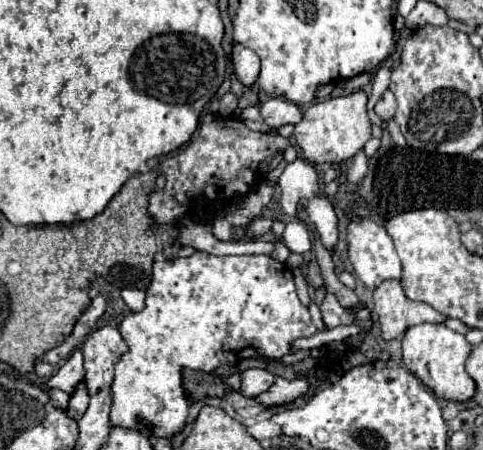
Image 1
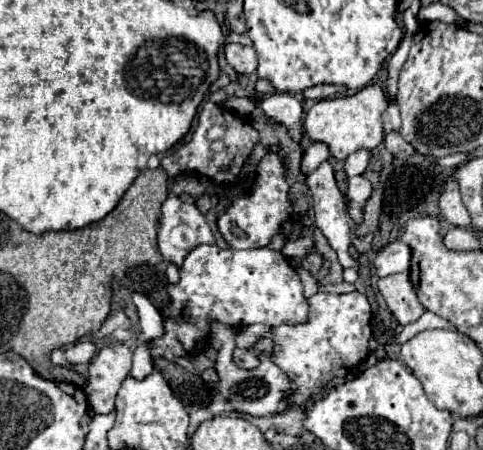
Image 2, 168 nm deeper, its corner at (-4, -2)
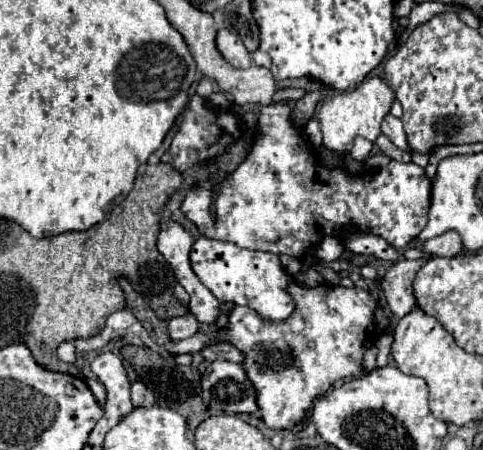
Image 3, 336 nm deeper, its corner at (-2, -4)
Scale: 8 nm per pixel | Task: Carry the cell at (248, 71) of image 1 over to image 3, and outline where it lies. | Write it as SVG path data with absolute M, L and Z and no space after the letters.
M219 29L215 35L215 45L229 65L239 67L239 69L251 67L251 55L247 53L241 39L237 39L237 35L233 35L231 31Z

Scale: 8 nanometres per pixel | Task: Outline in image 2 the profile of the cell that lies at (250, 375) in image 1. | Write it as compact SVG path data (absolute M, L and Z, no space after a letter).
M235 349L233 351L233 361L241 369L255 369L259 365L259 359L255 357L255 353L251 349Z

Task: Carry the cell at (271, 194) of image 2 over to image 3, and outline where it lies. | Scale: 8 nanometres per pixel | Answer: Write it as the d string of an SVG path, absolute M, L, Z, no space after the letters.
M297 101L293 103L269 103L261 107L259 115L259 129L257 139L251 145L247 157L237 165L233 173L229 173L221 183L213 189L197 187L189 189L181 211L183 215L193 221L203 237L233 241L245 249L269 251L269 253L285 253L291 257L303 257L309 249L315 249L323 237L341 237L349 227L365 233L373 233L383 237L389 245L403 249L417 237L423 227L427 225L427 211L431 201L431 181L425 175L425 169L415 163L399 163L389 161L389 165L381 167L373 175L349 175L347 169L337 167L329 169L321 165L313 149L309 147L301 129L295 127L291 119L291 111Z

